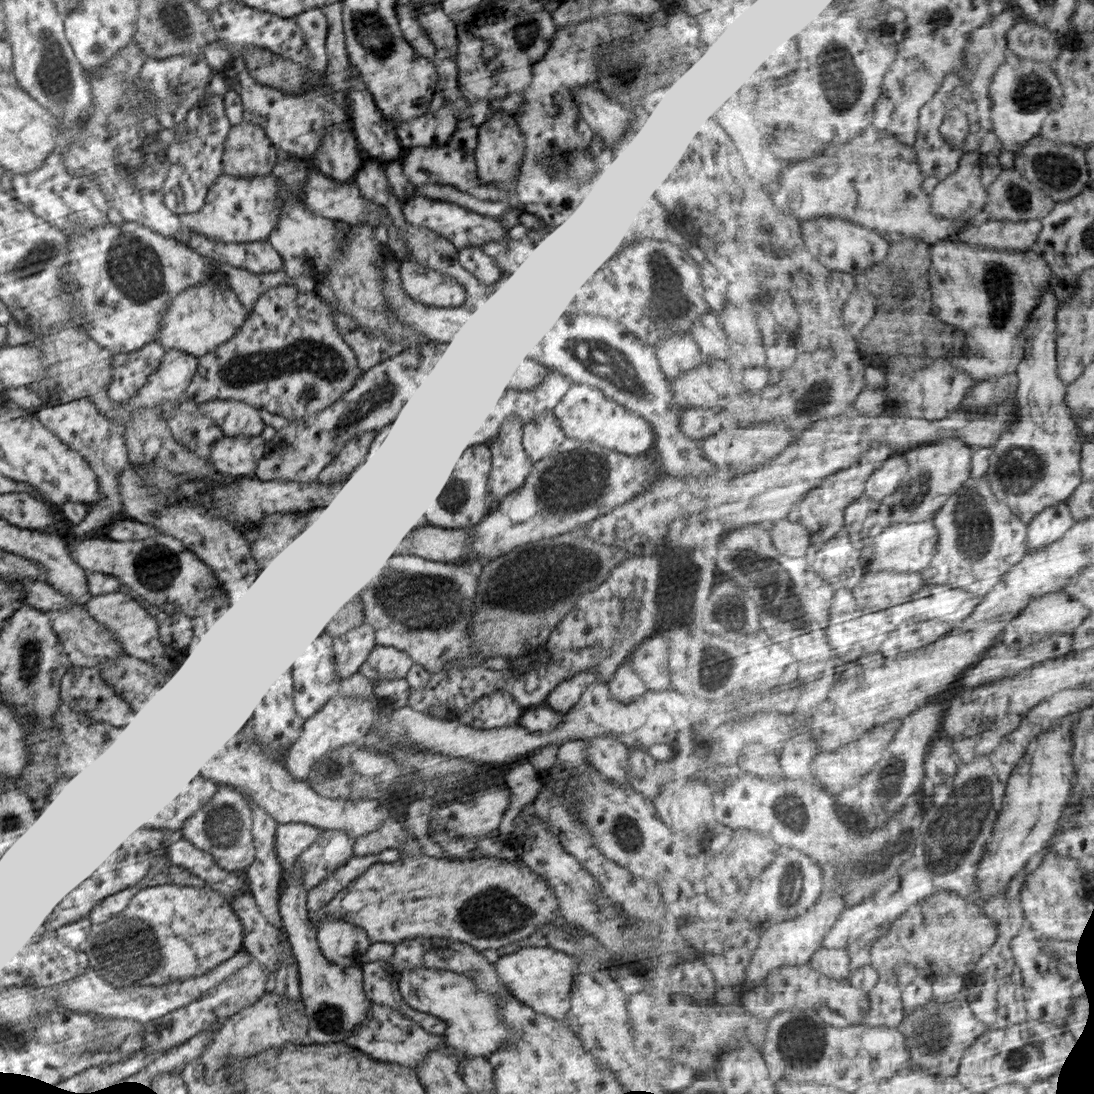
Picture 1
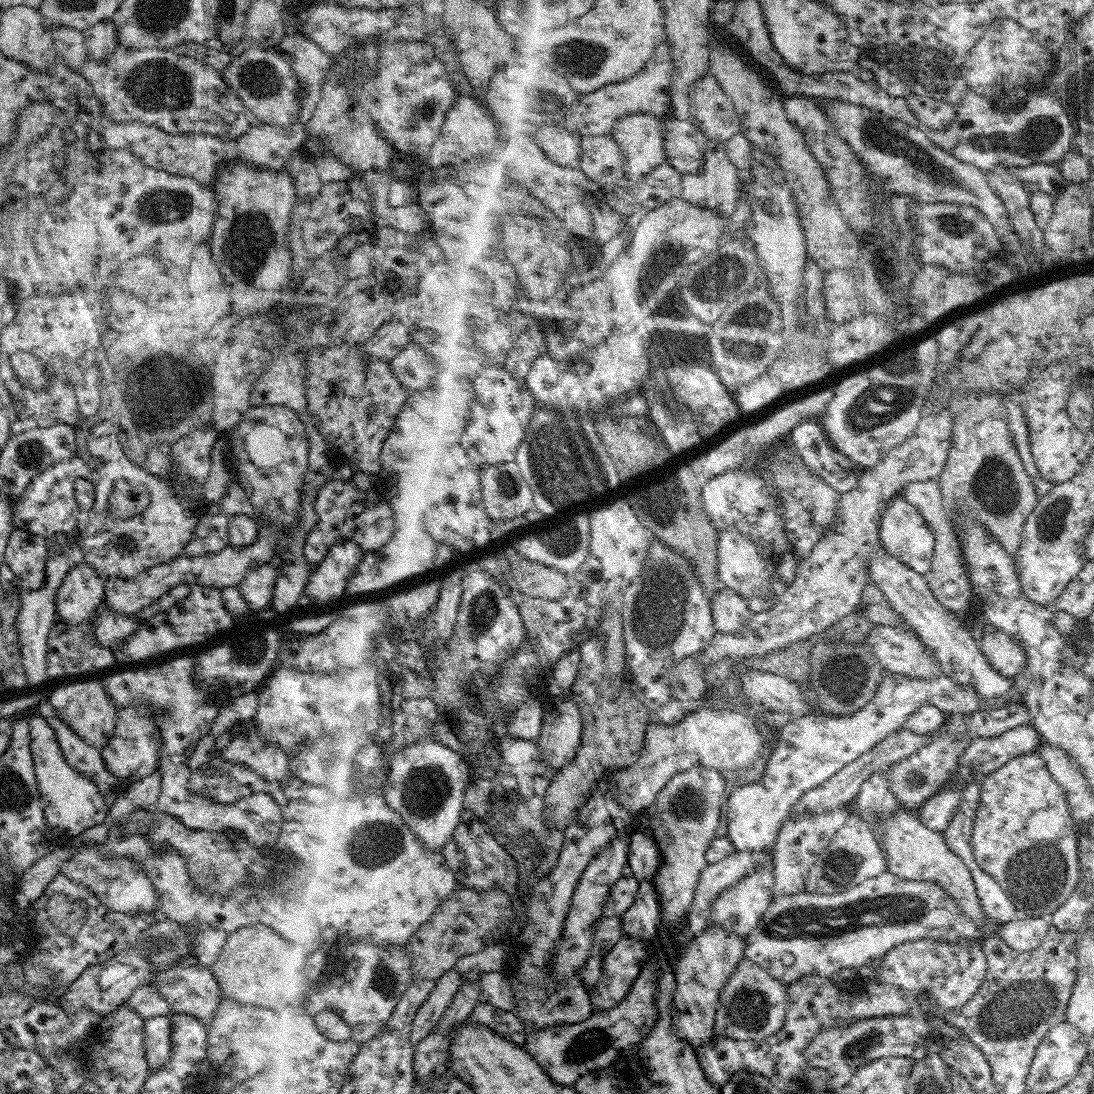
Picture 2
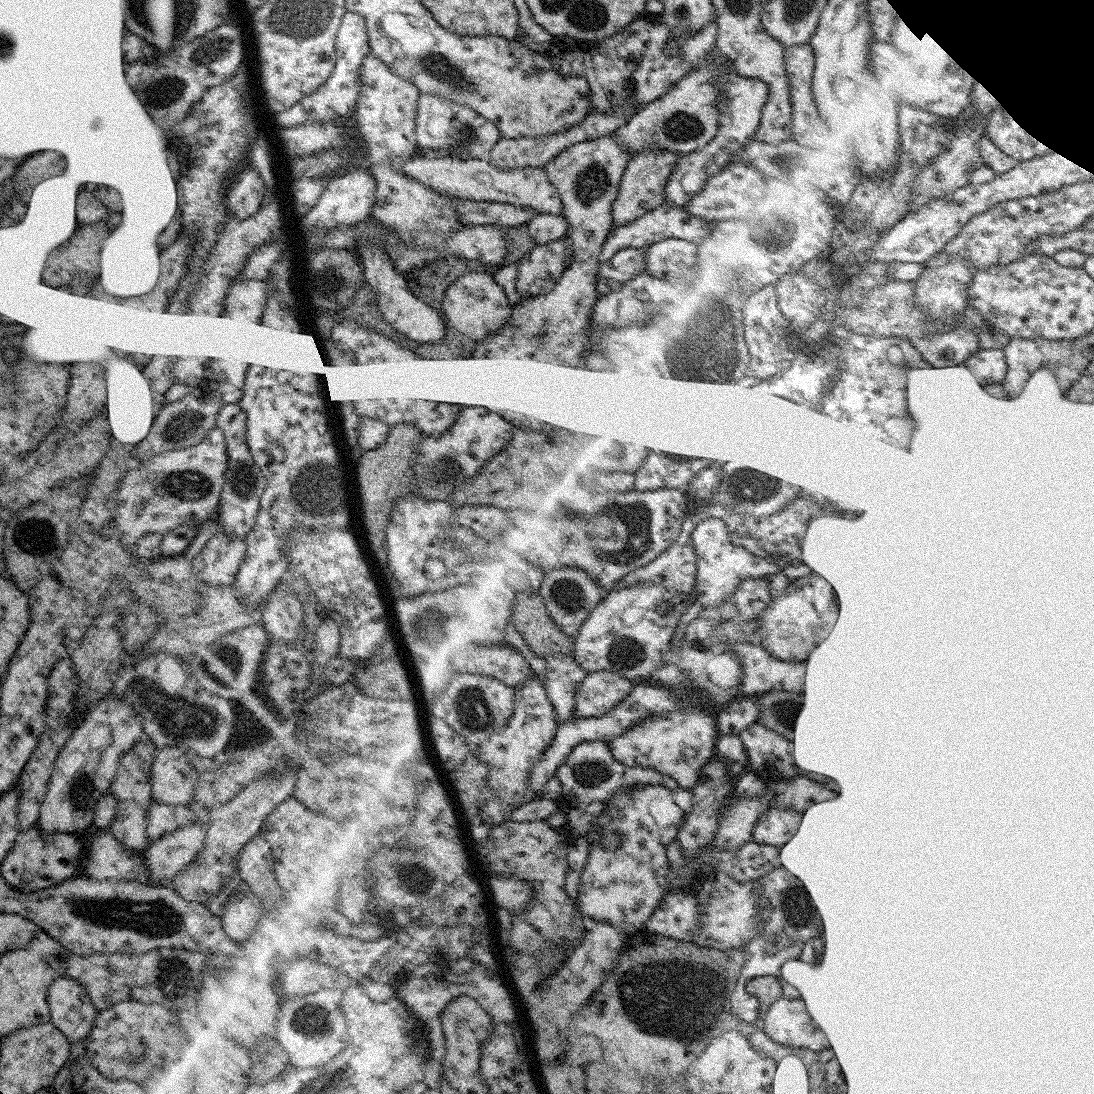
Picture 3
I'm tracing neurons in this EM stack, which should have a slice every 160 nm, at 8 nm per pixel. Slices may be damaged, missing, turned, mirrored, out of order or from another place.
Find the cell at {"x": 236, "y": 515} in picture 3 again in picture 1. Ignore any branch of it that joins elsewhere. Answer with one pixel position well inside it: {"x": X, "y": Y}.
{"x": 536, "y": 719}

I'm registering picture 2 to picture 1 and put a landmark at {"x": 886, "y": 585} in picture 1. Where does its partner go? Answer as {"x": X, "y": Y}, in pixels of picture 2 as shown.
{"x": 668, "y": 135}

